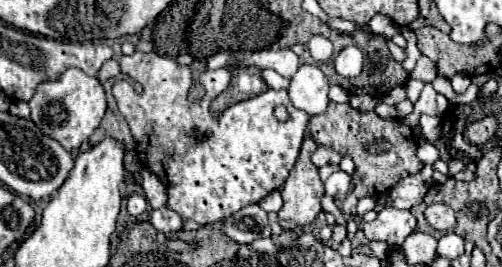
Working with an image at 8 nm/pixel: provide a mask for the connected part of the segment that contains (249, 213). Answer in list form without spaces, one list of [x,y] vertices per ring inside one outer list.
[[[250,204],[240,212],[224,218],[222,232],[238,244],[250,244],[258,238],[270,238],[268,216],[258,204]]]

